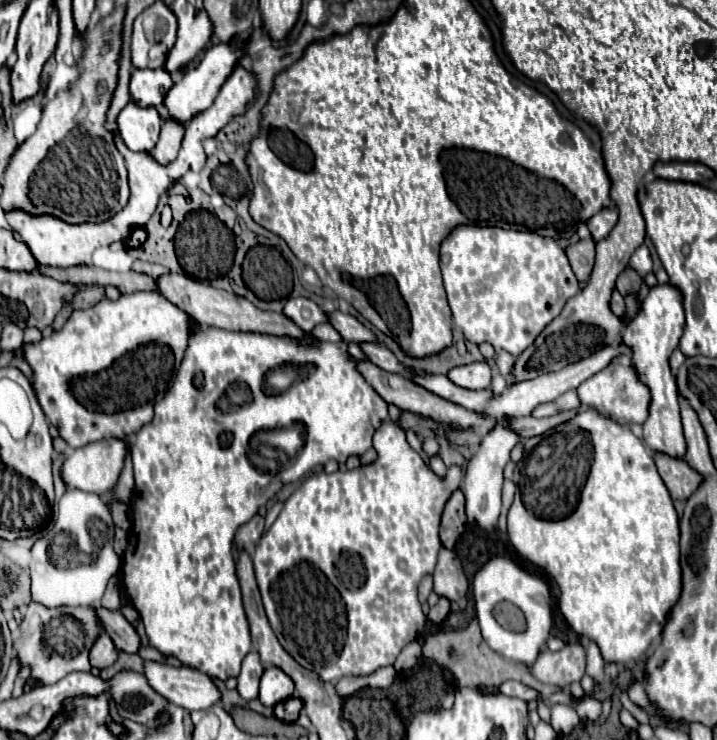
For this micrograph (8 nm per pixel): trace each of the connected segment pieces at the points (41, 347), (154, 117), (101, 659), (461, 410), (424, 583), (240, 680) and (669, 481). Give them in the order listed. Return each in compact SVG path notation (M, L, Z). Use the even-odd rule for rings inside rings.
M137 291L121 295L117 301L103 299L91 309L73 311L59 333L53 333L39 343L23 345L23 357L33 369L33 387L43 413L59 429L59 435L69 447L83 447L87 443L113 437L125 439L153 419L153 407L163 399L171 377L185 355L189 337L191 325L185 311L169 303L159 293ZM75 381L81 383L81 389L77 389L81 391L81 401L75 397Z
M137 101L129 105L117 117L121 137L131 151L153 151L159 139L161 117L155 107L141 107Z
M107 633L99 635L99 637L95 639L91 651L89 651L89 661L91 661L91 665L97 667L97 669L103 669L103 667L113 665L115 659L117 659L117 649L113 647L113 641L109 639Z
M351 357L351 359L353 359L353 363L357 365L357 371L363 375L363 379L365 379L389 405L395 405L395 407L399 407L399 409L403 409L403 411L411 411L411 413L417 413L417 415L431 417L431 419L435 419L435 421L439 421L439 423L453 423L453 425L459 425L459 427L463 427L463 429L471 429L471 431L475 431L475 433L479 433L481 437L485 437L485 435L497 425L497 421L491 419L489 415L481 415L481 413L469 411L469 409L465 409L465 407L461 407L461 405L455 405L455 403L451 403L451 401L447 401L447 399L443 399L443 397L439 397L439 395L427 391L425 387L413 383L411 379L405 379L405 377L401 377L401 375L397 375L397 373L383 371L381 367L373 365L371 361L355 359L355 357Z
M425 575L421 579L421 583L419 583L419 601L421 603L427 603L427 597L429 597L431 591L433 591L433 577L431 575Z
M249 653L243 659L241 675L237 677L237 691L245 701L253 701L257 697L257 687L259 687L259 677L263 673L263 667L257 659L257 653Z
M653 453L653 457L673 499L687 499L701 485L701 475L697 475L697 471L693 471L683 459L665 453Z

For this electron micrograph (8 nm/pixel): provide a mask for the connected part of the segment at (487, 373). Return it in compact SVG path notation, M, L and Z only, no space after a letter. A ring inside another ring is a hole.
M485 361L461 365L449 371L449 379L465 389L487 389L491 385L491 369Z

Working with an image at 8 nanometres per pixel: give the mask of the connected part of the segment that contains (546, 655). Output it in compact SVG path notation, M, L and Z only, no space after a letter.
M579 643L565 645L555 653L543 649L537 663L531 667L531 673L543 683L567 687L585 675L585 649Z

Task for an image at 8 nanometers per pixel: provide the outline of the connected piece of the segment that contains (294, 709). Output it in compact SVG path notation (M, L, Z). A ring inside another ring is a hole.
M295 697L293 699L287 699L287 701L281 701L281 703L277 703L277 707L273 707L273 711L275 711L275 717L277 719L281 719L285 723L293 723L299 717L301 701L295 699Z

